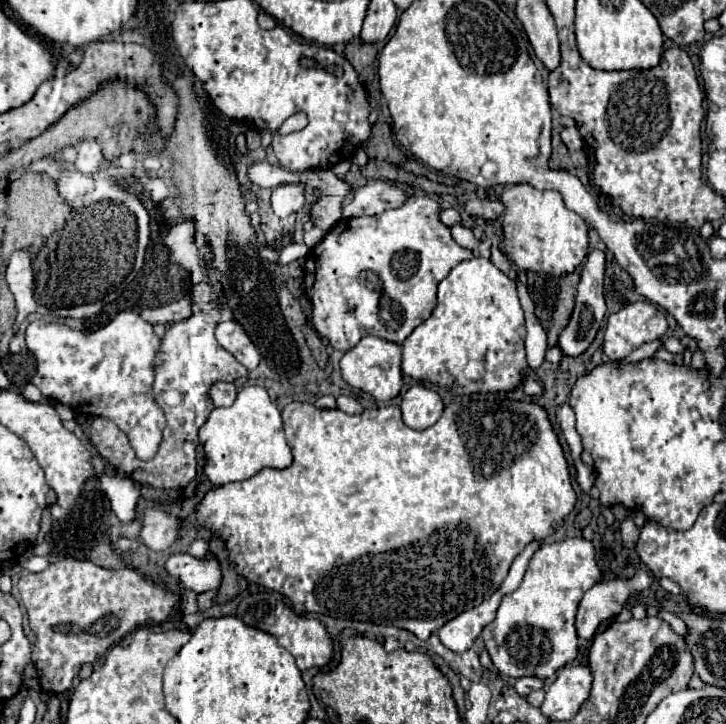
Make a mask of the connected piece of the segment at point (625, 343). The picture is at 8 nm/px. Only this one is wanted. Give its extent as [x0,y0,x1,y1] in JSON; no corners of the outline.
[603,303,669,361]

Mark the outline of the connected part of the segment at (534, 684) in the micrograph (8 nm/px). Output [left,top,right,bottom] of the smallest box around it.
[515,677,543,697]

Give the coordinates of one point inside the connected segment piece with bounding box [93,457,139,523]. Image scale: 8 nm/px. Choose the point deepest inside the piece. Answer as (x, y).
(123, 493)

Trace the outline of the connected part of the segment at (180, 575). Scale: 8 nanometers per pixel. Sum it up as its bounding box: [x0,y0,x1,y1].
[165,553,221,593]

